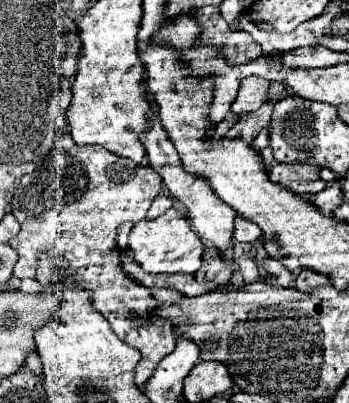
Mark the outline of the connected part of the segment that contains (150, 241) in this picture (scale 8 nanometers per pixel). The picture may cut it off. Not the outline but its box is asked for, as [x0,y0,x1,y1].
[128,207,202,273]

